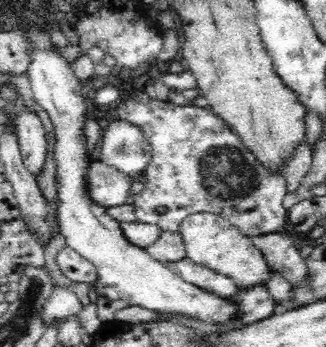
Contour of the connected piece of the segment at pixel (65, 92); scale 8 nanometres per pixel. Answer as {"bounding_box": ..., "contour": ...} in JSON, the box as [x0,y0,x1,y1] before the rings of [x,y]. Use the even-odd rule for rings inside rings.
{"bounding_box":[20,17,238,329],"contour":[[[22,17],[22,25],[20,25],[20,29],[24,29],[24,31],[31,31],[31,32],[23,32],[25,37],[31,41],[31,45],[33,45],[33,51],[31,53],[31,62],[29,63],[28,69],[27,69],[27,77],[29,79],[29,82],[31,83],[31,90],[33,91],[34,99],[46,111],[48,114],[48,117],[50,118],[50,121],[52,121],[52,126],[54,126],[54,135],[56,136],[56,145],[54,145],[54,161],[56,162],[56,182],[57,182],[57,214],[56,219],[60,230],[60,234],[66,238],[66,246],[70,247],[73,251],[76,251],[79,255],[82,255],[82,257],[85,257],[88,261],[91,261],[97,269],[97,280],[95,281],[95,285],[97,285],[97,288],[95,291],[97,292],[97,315],[99,319],[102,322],[109,322],[110,320],[115,319],[115,313],[118,311],[118,309],[122,309],[123,307],[130,307],[131,305],[138,305],[140,307],[144,307],[144,309],[148,309],[150,311],[158,311],[162,312],[165,315],[172,313],[172,314],[182,314],[186,317],[190,317],[192,319],[199,319],[200,321],[206,321],[206,323],[213,323],[218,325],[227,325],[229,329],[231,329],[231,321],[238,315],[237,312],[237,303],[233,301],[233,298],[228,297],[218,297],[217,295],[214,295],[213,293],[210,293],[209,291],[204,291],[203,289],[200,289],[199,287],[196,287],[195,285],[192,285],[191,283],[188,283],[187,281],[184,281],[181,277],[178,277],[172,270],[168,269],[162,262],[156,261],[152,256],[150,256],[145,249],[140,249],[136,245],[130,244],[130,241],[127,241],[127,238],[124,236],[124,233],[122,232],[122,228],[120,228],[120,222],[117,222],[108,214],[108,209],[106,209],[104,206],[101,206],[100,204],[94,202],[94,200],[90,200],[90,196],[88,196],[88,192],[86,192],[87,189],[87,177],[91,161],[89,161],[89,152],[87,149],[87,140],[85,135],[85,124],[86,120],[89,117],[91,111],[89,107],[89,103],[92,100],[91,97],[87,96],[86,89],[84,89],[84,84],[82,84],[82,81],[76,77],[74,74],[74,71],[72,70],[72,67],[70,64],[68,64],[68,61],[66,61],[66,58],[64,56],[58,54],[56,52],[56,48],[54,48],[54,43],[52,42],[52,39],[50,39],[50,35],[48,32],[46,32],[46,29],[38,28],[35,30],[30,29],[30,25],[26,25],[26,21],[24,21],[26,17]]]}

